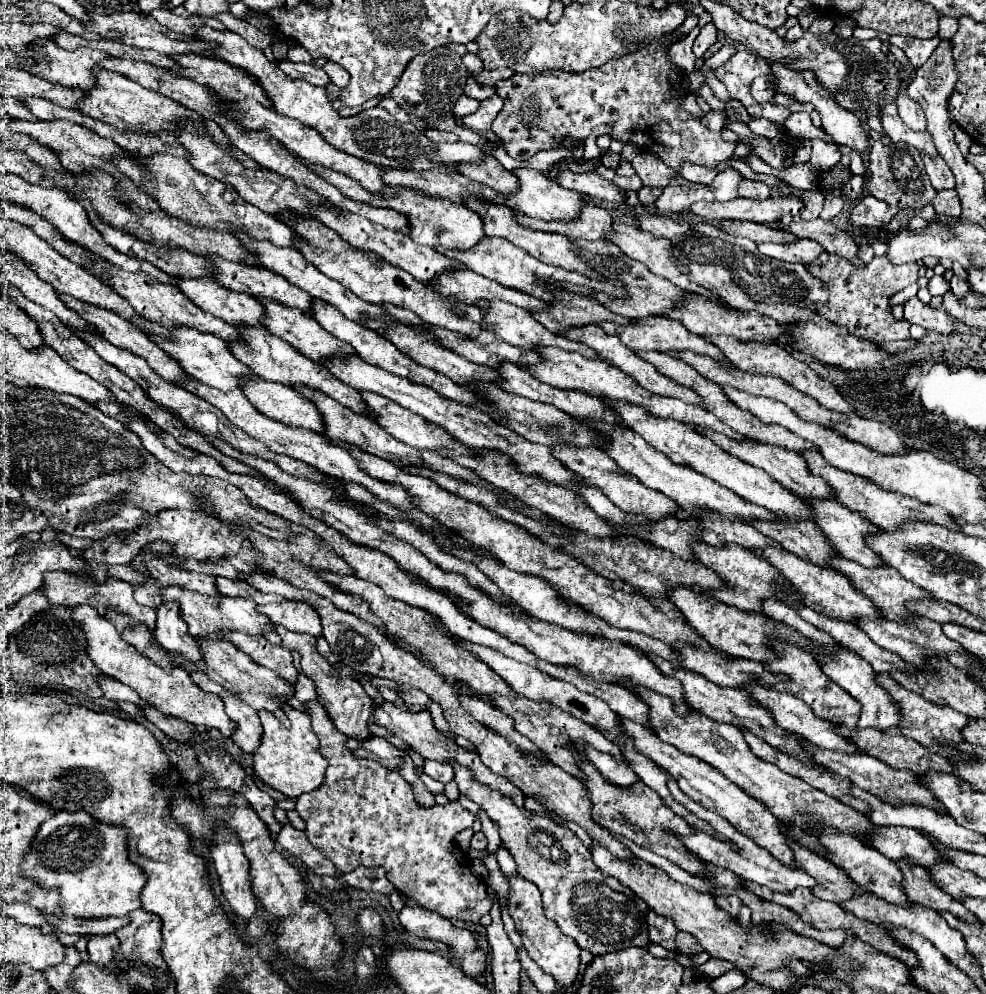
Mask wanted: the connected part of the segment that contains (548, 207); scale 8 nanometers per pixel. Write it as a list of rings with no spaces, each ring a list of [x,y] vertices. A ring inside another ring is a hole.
[[[516,168],[514,176],[520,180],[520,192],[516,192],[512,196],[498,196],[496,198],[498,204],[504,204],[512,210],[520,210],[522,214],[528,214],[532,218],[544,218],[544,220],[572,220],[580,214],[580,204],[584,200],[582,194],[558,186],[554,180],[550,180],[548,176],[544,176],[536,170]]]

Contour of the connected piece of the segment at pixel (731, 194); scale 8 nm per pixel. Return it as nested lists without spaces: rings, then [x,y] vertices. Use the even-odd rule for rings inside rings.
[[[736,170],[718,172],[716,180],[710,184],[714,190],[714,198],[718,202],[728,202],[728,200],[736,198],[738,196],[738,182],[740,182],[740,174]]]

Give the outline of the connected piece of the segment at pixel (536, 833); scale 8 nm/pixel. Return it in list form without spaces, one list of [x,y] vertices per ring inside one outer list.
[[[458,762],[450,764],[454,766],[454,782],[458,784],[460,794],[476,802],[498,826],[502,844],[512,854],[518,874],[540,888],[546,916],[554,920],[564,934],[572,936],[582,950],[590,950],[594,956],[650,944],[644,924],[648,908],[644,900],[640,900],[630,888],[622,886],[616,878],[604,876],[604,872],[600,872],[592,862],[590,850],[582,840],[576,840],[578,836],[574,832],[554,824],[554,820],[544,814],[518,808],[510,798],[480,784],[472,776],[470,768],[464,768]]]

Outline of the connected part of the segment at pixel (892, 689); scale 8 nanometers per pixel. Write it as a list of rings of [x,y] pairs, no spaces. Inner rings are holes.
[[[876,672],[876,684],[880,684],[880,688],[884,688],[886,692],[892,694],[892,700],[896,700],[896,704],[900,704],[900,712],[904,712],[904,724],[900,724],[900,732],[906,738],[912,738],[916,742],[920,742],[922,746],[926,746],[930,752],[938,752],[942,756],[950,756],[950,748],[948,746],[940,746],[936,740],[944,738],[944,740],[964,740],[962,734],[958,732],[960,728],[966,726],[966,716],[956,712],[954,708],[948,706],[940,706],[940,704],[932,704],[928,700],[924,700],[920,694],[910,692],[906,688],[902,688],[900,684],[896,684],[896,680],[892,680],[892,676],[888,672]]]

